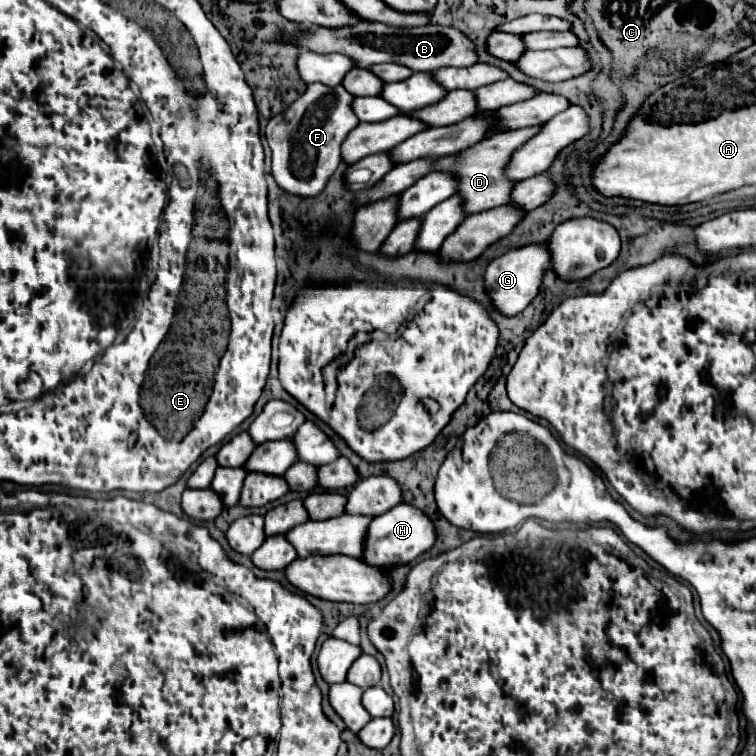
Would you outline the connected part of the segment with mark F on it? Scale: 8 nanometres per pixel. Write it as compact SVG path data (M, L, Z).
M313 83L281 115L275 115L267 123L265 137L273 151L273 179L285 193L303 199L323 193L329 177L341 163L339 147L343 139L359 125L351 109L351 101L353 95L349 95L341 85L327 87Z

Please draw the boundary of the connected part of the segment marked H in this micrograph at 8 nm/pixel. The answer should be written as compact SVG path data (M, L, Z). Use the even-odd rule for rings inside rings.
M399 503L397 507L389 509L385 515L371 519L369 535L365 535L365 555L361 555L361 559L363 563L369 563L373 567L391 569L415 561L421 553L431 549L433 543L435 543L435 527L431 519L419 509Z

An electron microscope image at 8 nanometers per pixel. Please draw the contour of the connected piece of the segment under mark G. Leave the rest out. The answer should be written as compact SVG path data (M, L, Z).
M529 245L529 247L519 247L519 249L511 249L505 255L493 259L487 265L483 283L485 283L485 293L491 299L491 305L503 313L505 317L513 317L517 313L521 313L537 295L541 279L543 279L543 271L545 267L549 267L551 255L547 245Z

